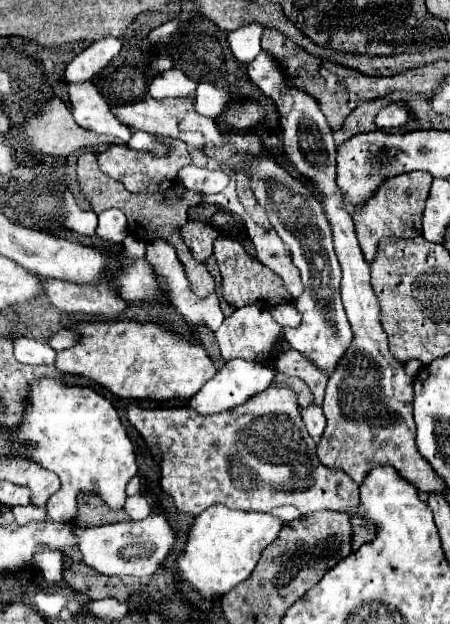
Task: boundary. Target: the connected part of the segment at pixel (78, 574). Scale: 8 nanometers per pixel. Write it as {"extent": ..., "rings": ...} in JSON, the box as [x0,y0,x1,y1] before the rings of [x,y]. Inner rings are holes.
{"extent":[63,548,129,600],"rings":[[[77,548],[63,550],[63,556],[69,560],[63,568],[63,578],[73,590],[83,592],[93,600],[111,598],[111,596],[119,600],[129,598],[129,588],[119,576],[97,574],[97,570],[85,566],[85,562],[81,560],[81,552]]]}

